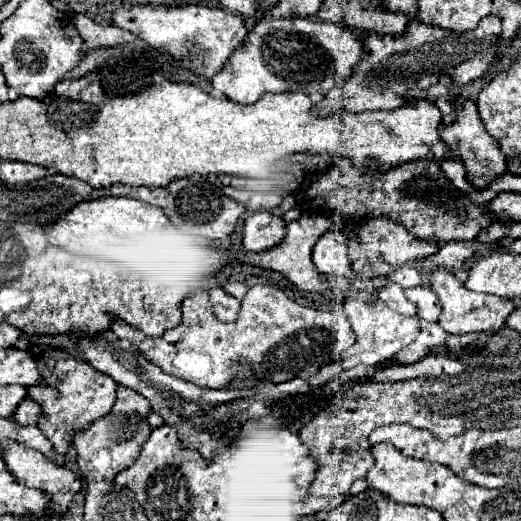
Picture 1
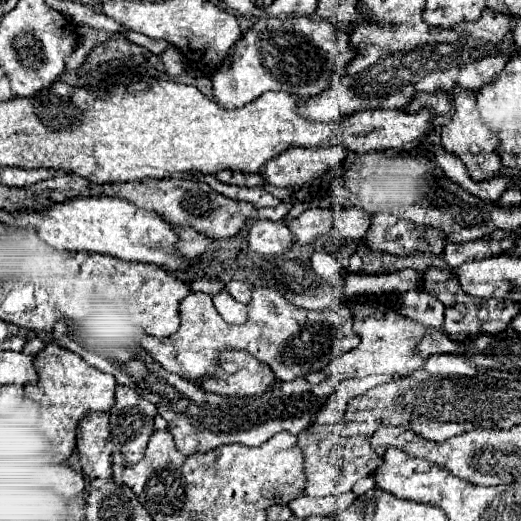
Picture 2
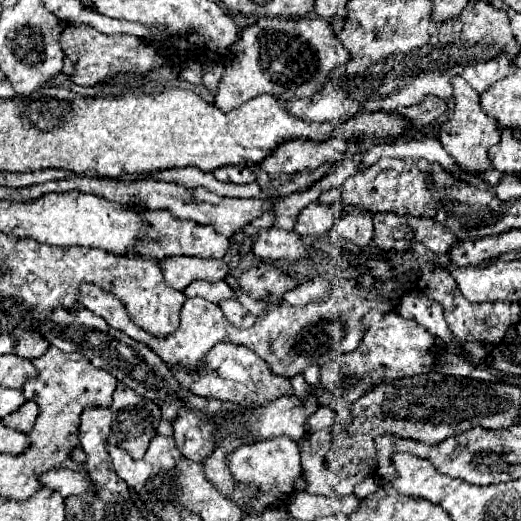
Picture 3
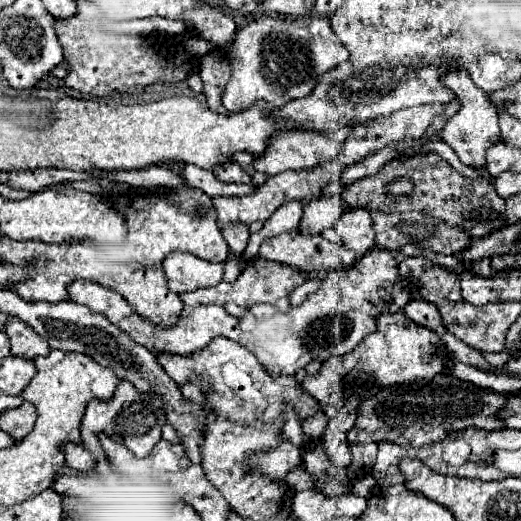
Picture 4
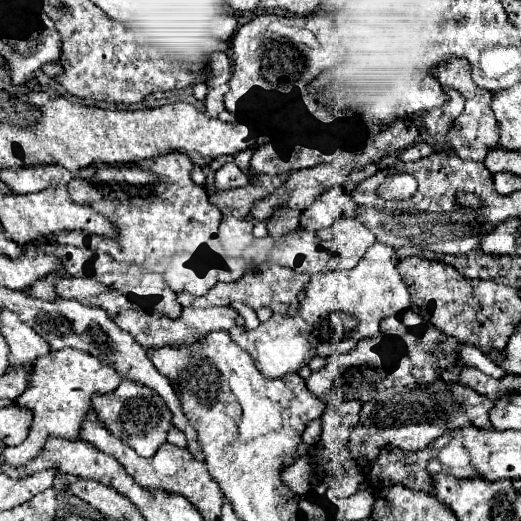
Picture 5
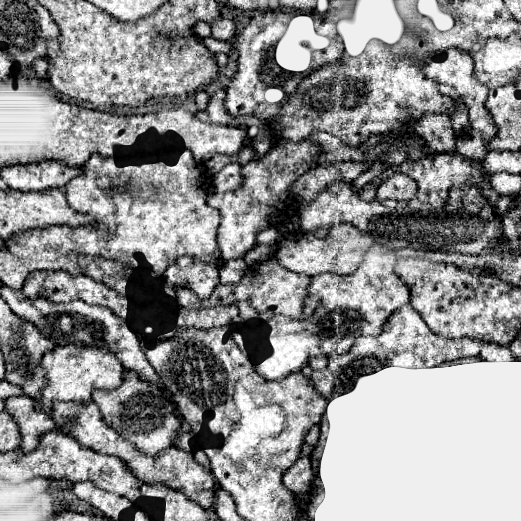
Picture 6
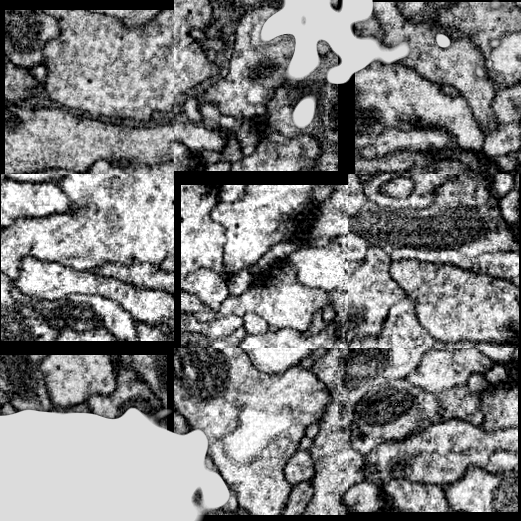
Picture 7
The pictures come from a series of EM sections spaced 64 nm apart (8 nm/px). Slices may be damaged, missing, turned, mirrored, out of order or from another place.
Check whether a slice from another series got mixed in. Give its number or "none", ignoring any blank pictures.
none

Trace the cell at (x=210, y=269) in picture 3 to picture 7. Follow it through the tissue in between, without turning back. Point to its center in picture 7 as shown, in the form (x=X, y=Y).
(x=213, y=288)

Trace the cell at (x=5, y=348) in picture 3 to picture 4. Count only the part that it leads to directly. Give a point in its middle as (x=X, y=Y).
(x=2, y=346)

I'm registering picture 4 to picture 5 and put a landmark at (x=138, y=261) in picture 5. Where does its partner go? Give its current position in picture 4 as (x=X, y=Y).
(x=138, y=261)

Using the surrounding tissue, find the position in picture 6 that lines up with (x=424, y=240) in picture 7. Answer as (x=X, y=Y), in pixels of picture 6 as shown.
(x=427, y=240)

